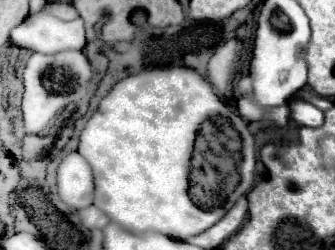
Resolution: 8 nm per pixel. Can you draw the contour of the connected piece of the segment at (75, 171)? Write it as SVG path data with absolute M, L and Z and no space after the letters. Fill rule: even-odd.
M70 152L58 166L56 192L74 210L88 208L94 200L94 182L88 162L78 152Z

